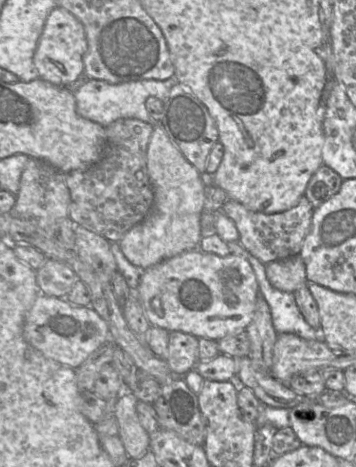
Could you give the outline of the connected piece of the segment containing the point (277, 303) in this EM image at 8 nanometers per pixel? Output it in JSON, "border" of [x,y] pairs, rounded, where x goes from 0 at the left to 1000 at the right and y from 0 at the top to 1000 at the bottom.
{"border":[[[669,516],[638,518],[649,544],[691,552],[705,565],[728,608],[730,632],[756,651],[770,704],[784,713],[820,713],[862,728],[902,724],[899,704],[885,704],[857,685],[823,625],[770,617],[750,591],[744,565],[699,542]]]}

